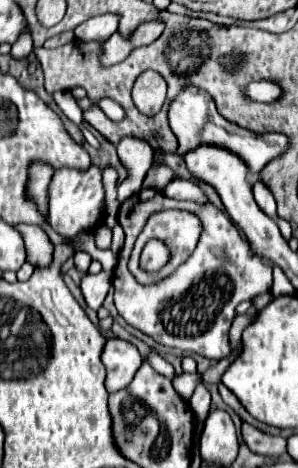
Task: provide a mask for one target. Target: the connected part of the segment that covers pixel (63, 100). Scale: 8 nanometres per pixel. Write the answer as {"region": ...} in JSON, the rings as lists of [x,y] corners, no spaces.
{"region":[[[57,91],[53,94],[53,98],[63,113],[80,126],[83,120],[83,111],[70,91]]]}

